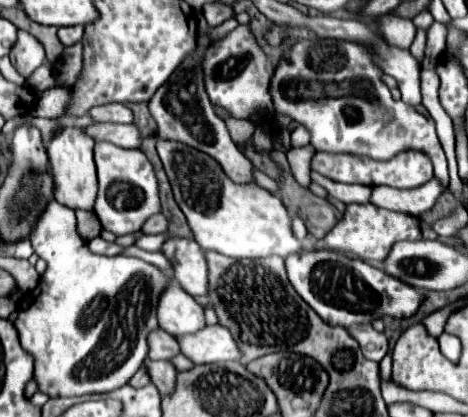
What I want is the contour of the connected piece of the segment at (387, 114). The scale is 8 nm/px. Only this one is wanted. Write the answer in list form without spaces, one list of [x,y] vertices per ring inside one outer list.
[[[298,40],[288,46],[270,80],[270,96],[276,112],[300,122],[310,132],[310,144],[316,150],[360,154],[374,160],[388,160],[412,148],[426,152],[434,162],[436,180],[448,188],[448,164],[436,136],[434,120],[390,96],[388,86],[382,82],[384,72],[374,58],[376,52],[350,40]]]

